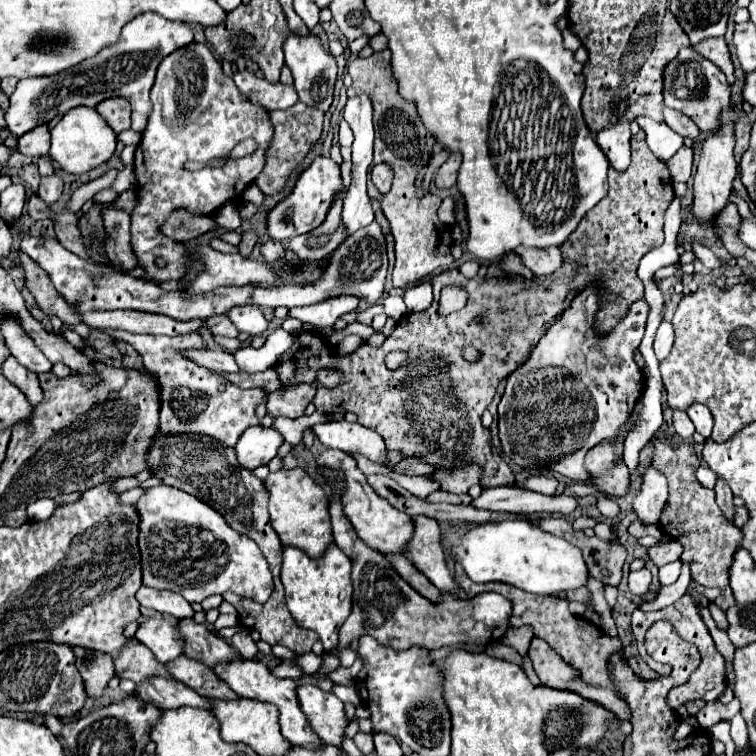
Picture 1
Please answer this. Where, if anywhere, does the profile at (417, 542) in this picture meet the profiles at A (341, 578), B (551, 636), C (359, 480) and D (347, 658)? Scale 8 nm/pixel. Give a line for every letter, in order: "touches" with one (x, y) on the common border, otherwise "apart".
A: apart
B: touches (458, 587)
C: touches (411, 536)
D: apart

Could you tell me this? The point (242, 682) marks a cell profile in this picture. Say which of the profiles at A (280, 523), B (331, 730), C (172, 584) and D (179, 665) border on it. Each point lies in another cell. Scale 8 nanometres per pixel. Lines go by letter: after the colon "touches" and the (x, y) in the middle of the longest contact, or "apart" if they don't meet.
A: apart
B: touches (306, 717)
C: apart
D: touches (226, 683)

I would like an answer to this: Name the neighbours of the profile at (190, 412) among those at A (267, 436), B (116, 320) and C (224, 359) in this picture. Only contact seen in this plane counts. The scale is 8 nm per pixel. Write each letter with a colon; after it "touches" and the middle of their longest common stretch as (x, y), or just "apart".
A: touches (250, 427)
B: touches (147, 334)
C: touches (198, 363)

